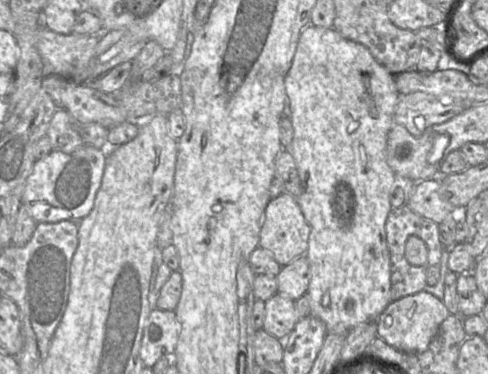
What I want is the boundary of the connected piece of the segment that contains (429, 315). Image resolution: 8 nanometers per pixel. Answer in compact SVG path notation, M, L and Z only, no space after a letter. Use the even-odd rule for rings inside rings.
M420 291L396 301L391 301L377 318L377 336L390 346L405 353L421 353L427 350L442 322L450 315L443 300L431 293Z

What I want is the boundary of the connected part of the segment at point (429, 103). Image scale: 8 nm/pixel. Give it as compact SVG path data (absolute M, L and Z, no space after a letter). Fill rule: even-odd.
M414 92L400 96L394 111L394 124L404 126L414 137L420 137L424 131L437 124L442 124L472 107L472 103L451 103L431 94Z

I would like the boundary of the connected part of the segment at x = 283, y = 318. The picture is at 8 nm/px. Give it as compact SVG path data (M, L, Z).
M279 293L265 301L263 330L280 339L288 336L294 329L299 317L295 301Z

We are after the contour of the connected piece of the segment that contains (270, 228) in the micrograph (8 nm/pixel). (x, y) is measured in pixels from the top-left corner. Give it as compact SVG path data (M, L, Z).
M283 193L271 199L266 206L259 235L259 247L267 250L274 260L283 267L305 255L310 231L311 228L305 220L296 198L289 193Z

